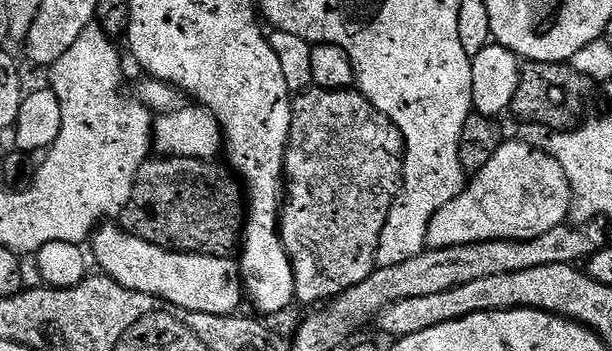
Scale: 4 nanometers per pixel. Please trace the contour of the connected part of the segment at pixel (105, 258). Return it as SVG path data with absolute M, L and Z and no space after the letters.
M111 221L104 222L90 236L89 248L102 274L117 281L122 287L152 295L186 311L206 315L234 316L245 303L245 291L234 258L185 251L168 251L158 247Z

